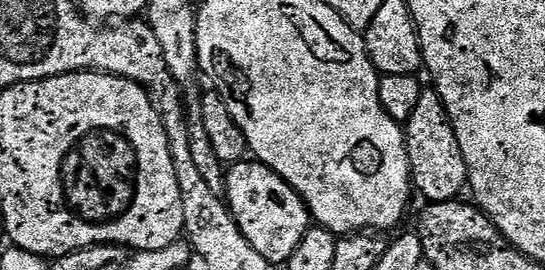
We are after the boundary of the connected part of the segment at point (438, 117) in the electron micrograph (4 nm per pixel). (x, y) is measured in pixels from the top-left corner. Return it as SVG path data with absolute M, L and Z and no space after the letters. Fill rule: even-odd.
M435 90L422 91L419 106L404 125L405 145L409 151L411 180L426 197L426 201L438 204L458 199L469 183L469 167L459 150L453 124L445 109L443 98Z

